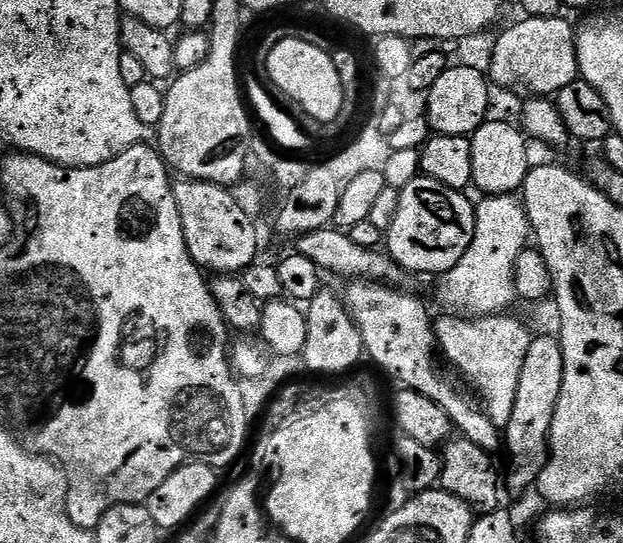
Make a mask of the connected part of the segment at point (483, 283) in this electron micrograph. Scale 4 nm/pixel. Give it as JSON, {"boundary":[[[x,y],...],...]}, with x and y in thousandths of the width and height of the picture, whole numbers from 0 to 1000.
{"boundary":[[[793,357],[777,361],[762,374],[764,418],[761,420],[761,442],[754,457],[729,486],[729,494],[711,506],[709,530],[714,538],[713,556],[732,575],[743,575],[751,582],[807,580],[822,554],[830,554],[828,538],[828,483],[835,468],[849,451],[851,418],[848,414],[848,392],[841,387],[841,374],[833,363],[820,357]]]}

